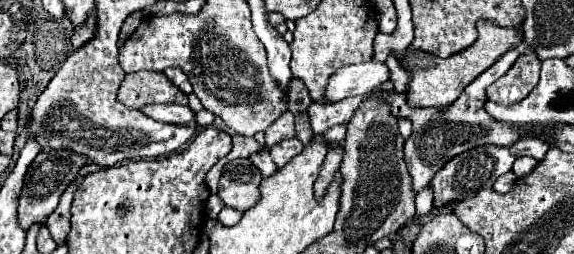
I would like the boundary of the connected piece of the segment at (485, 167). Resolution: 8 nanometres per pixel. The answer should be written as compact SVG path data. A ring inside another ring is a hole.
M522 139L518 145L512 147L496 147L496 145L482 145L476 149L470 149L458 157L454 157L452 161L448 161L442 171L438 171L438 175L432 181L432 193L434 193L434 207L446 207L450 203L460 203L464 199L474 197L480 189L490 189L494 185L494 181L508 173L512 169L512 163L522 157L534 157L536 161L542 161L546 157L546 151L550 149L548 143L540 141L540 139Z

